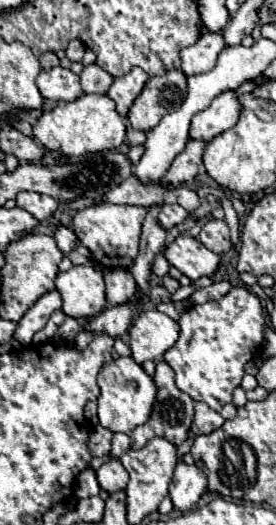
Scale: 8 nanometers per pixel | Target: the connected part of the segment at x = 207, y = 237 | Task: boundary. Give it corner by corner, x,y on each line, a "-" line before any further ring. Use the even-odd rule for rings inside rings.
217,219
207,221
207,223
201,227
199,241
201,241
207,249
211,249
213,253
219,253
219,255
231,251
231,247
233,247
229,227
227,227
227,223
225,223
223,219
221,219
221,221
217,221

